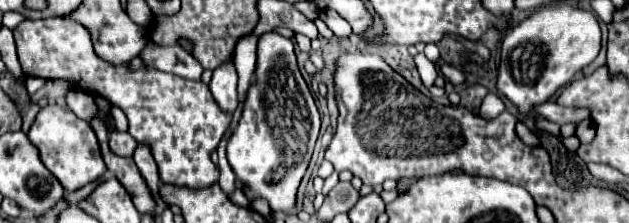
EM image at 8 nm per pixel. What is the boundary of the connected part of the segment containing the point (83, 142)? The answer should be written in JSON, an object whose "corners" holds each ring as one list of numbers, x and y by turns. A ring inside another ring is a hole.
{"corners":[[48,104,42,108,28,132,28,138,40,152,42,164,60,180,62,188,68,192,74,192,100,176,106,174,106,166,100,154,100,146,96,142,96,134,92,134,92,128,86,120,78,118,74,112,70,112,64,106]]}

